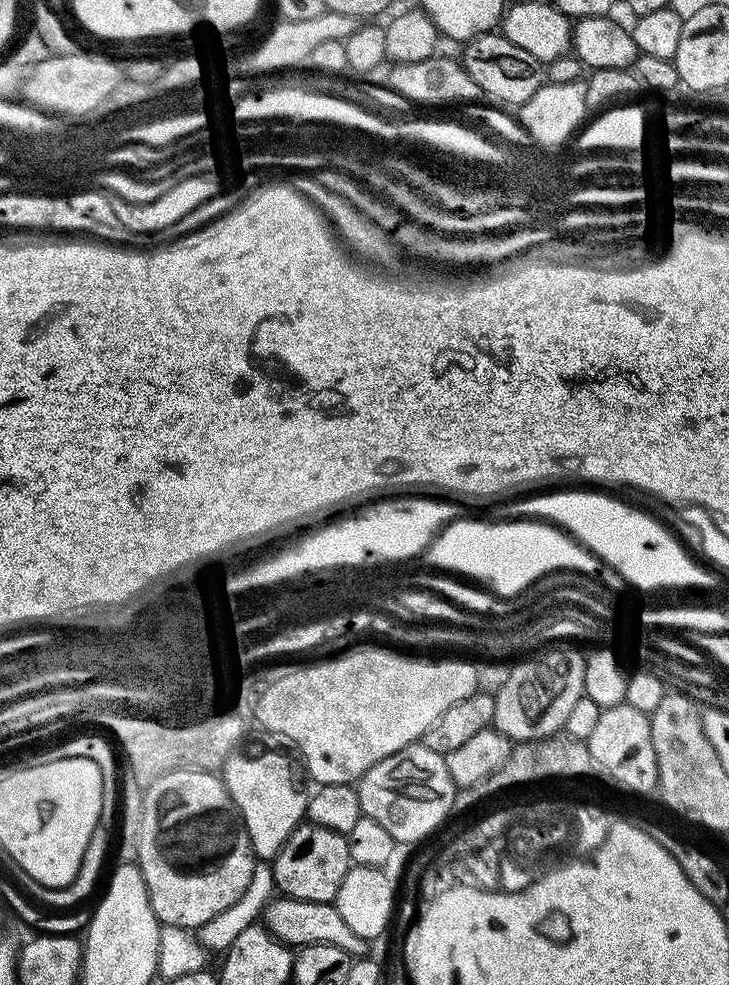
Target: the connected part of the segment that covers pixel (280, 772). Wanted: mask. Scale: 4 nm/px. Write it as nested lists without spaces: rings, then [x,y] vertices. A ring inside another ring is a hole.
[[[260,752],[257,756],[233,754],[222,765],[223,782],[244,819],[252,851],[261,861],[271,861],[279,854],[286,838],[290,838],[290,834],[302,823],[308,811],[310,792],[309,789],[304,789],[305,777],[302,775],[301,765],[297,761],[296,764],[284,752]]]

